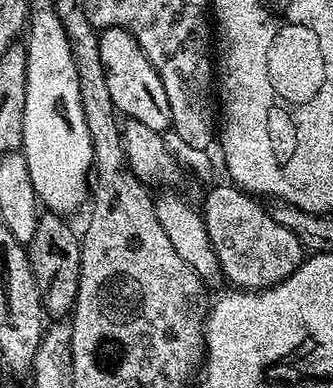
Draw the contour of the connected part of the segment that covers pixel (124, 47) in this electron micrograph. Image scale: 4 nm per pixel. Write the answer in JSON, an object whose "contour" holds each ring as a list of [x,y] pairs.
{"contour":[[[111,26],[99,31],[98,49],[114,110],[121,115],[126,114],[124,116],[131,121],[146,124],[146,128],[154,128],[161,132],[171,131],[172,117],[166,88],[158,72],[150,64],[146,52],[142,52],[136,37],[129,30]]]}

